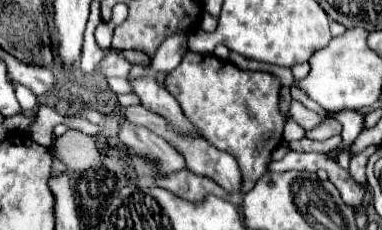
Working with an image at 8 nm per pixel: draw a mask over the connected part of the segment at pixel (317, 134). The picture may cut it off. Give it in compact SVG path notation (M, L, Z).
M322 116L320 124L312 130L306 130L306 138L312 140L326 140L330 136L336 136L342 132L342 124L334 116Z

